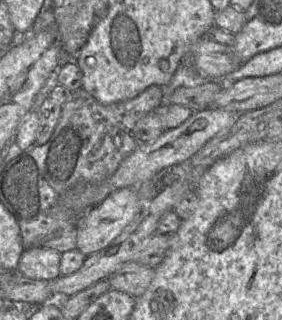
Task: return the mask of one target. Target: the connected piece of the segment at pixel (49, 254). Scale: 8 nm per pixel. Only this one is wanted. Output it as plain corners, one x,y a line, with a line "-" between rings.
47,247
26,248
16,270
31,279
52,280
60,274
61,253

